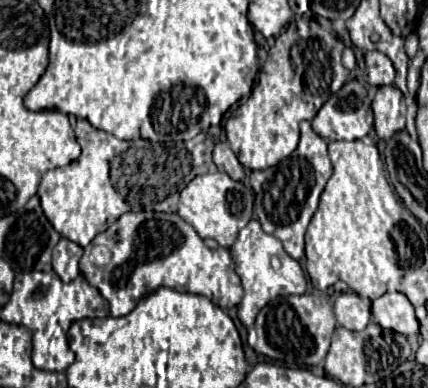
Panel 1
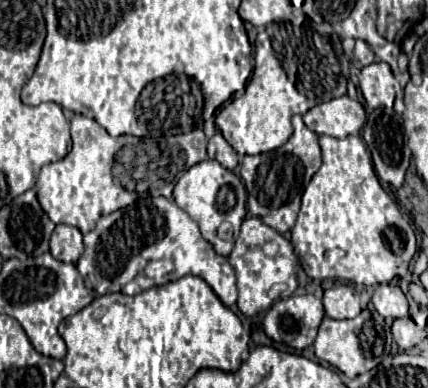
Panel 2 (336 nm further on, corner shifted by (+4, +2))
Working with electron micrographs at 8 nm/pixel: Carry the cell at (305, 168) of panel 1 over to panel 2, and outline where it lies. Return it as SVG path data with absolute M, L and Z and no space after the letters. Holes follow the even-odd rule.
M300 115L292 117L294 133L292 137L278 149L262 155L246 155L242 159L240 175L248 189L248 209L252 215L260 217L268 227L278 233L288 233L296 223L300 211L300 197L312 179L312 175L320 169L320 145L318 135L310 131Z

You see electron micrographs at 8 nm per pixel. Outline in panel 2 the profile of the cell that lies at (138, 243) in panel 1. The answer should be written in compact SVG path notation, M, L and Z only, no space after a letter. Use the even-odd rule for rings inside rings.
M148 197L140 199L134 203L134 207L118 209L110 213L108 217L100 217L96 227L84 235L84 253L80 261L76 263L84 285L88 289L94 289L98 295L108 295L108 293L128 293L136 295L142 293L154 285L164 285L170 281L176 281L184 275L196 275L202 277L210 289L220 297L224 305L232 305L238 299L238 289L236 289L236 277L234 269L230 267L228 259L222 255L216 255L212 245L200 235L198 225L170 199L166 197Z

